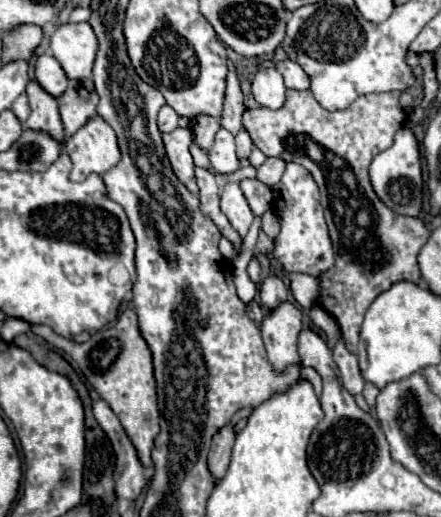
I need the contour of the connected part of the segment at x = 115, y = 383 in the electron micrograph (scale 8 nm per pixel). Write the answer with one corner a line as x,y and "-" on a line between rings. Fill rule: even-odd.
125,310
119,314
117,322
111,328
103,328
91,336
89,342
77,344
61,338
49,326
31,324
31,332
53,344
55,348
65,350
79,366
89,384
99,392
99,396
111,406
111,410
121,420
129,440
133,442
139,460
145,468
153,468
151,448
153,440
159,434
159,410
157,410
157,394
155,394
155,378
153,378
153,362
149,354
149,346
141,338
137,330
137,314
135,310

